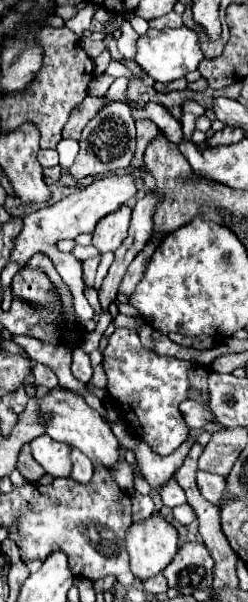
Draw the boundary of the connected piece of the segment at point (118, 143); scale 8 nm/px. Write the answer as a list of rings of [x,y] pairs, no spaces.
[[[110,103],[102,111],[98,111],[88,125],[82,129],[80,135],[80,153],[74,161],[74,165],[66,171],[74,179],[84,179],[88,175],[104,175],[108,171],[126,169],[134,157],[136,149],[136,131],[134,131],[134,119],[132,109],[124,103]]]

